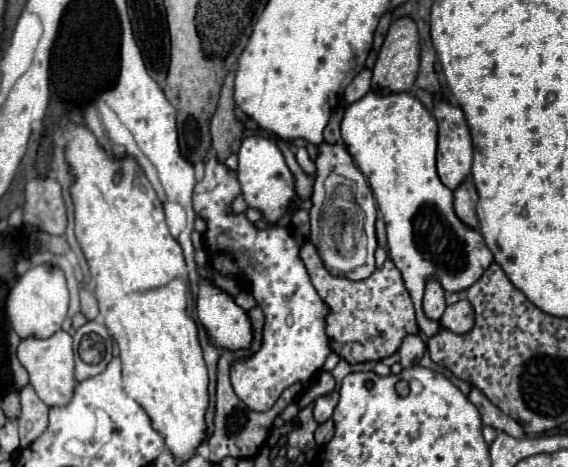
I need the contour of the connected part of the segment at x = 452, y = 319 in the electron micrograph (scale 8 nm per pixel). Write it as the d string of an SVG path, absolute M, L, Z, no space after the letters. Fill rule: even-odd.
M458 300L456 304L450 304L440 318L440 326L454 332L454 334L466 334L474 326L474 308L468 300Z

